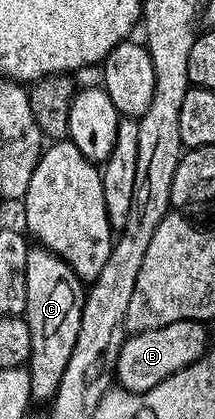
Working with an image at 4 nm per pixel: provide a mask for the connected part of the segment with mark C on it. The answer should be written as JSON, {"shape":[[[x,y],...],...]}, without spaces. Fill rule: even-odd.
{"shape":[[[31,247],[28,251],[26,286],[28,299],[24,316],[32,335],[32,351],[28,362],[30,399],[34,403],[49,403],[53,401],[60,387],[60,379],[64,375],[64,367],[68,367],[68,359],[72,359],[76,335],[80,335],[80,315],[86,302],[86,289],[76,271],[72,271],[72,267],[64,263],[64,259],[41,247]]]}

